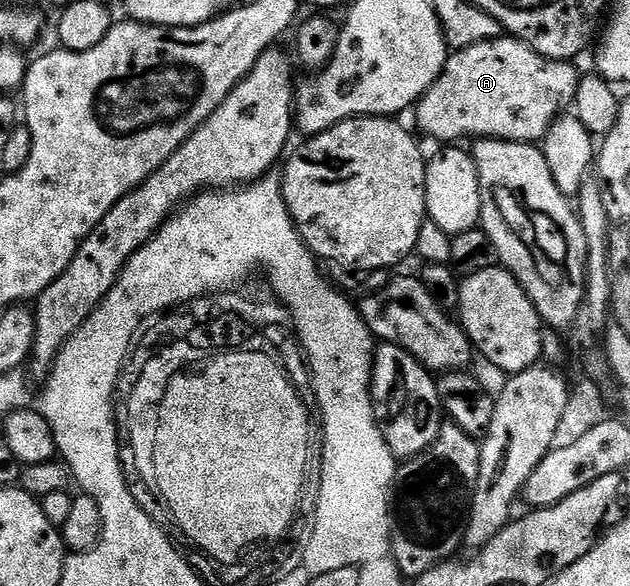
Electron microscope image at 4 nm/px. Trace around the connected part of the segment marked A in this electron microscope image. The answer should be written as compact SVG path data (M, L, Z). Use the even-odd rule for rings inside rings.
M500 38L481 42L477 46L460 48L448 55L443 73L419 99L413 115L425 135L432 136L435 140L447 140L443 142L486 138L511 140L514 144L535 144L542 141L551 124L574 105L581 79L581 72L578 72L575 66L565 60L546 60L528 44L514 38Z

